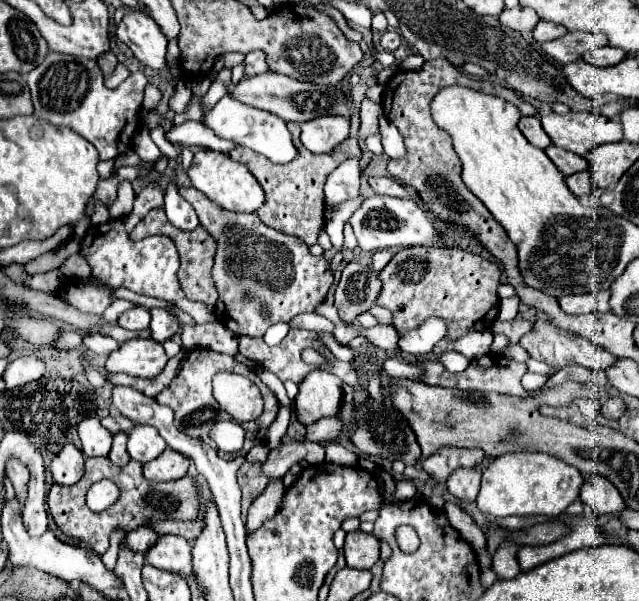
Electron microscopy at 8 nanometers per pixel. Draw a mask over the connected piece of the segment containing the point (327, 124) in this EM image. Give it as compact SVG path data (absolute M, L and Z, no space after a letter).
M342 115L316 117L302 123L302 145L312 153L328 153L348 139L350 119Z

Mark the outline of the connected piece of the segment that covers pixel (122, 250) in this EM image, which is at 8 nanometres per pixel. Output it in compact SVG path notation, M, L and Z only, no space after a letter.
M150 183L146 185L140 195L134 201L134 209L128 217L124 219L116 219L116 221L108 221L104 225L92 225L84 239L82 239L82 247L80 253L84 255L84 259L88 261L88 265L92 267L92 273L96 279L100 279L104 285L112 285L112 287L126 287L134 293L140 295L148 295L148 297L158 297L158 299L166 299L166 301L174 301L178 307L182 307L186 313L190 313L194 317L196 323L206 323L206 321L214 321L214 309L204 305L204 303L194 303L190 299L184 297L180 283L176 279L176 271L180 267L178 261L178 251L174 247L174 243L168 237L156 235L156 237L146 237L138 243L130 241L128 233L134 229L134 225L154 207L162 207L164 205L164 191L156 185Z

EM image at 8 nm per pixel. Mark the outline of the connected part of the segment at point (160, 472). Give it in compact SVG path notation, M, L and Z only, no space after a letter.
M166 449L160 457L144 465L144 477L150 481L174 481L184 477L188 471L188 457Z

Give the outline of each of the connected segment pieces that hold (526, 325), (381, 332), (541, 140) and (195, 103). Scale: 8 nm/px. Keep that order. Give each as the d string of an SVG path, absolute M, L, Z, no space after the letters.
M520 315L516 319L512 319L512 321L496 321L494 323L494 333L504 333L508 337L508 341L510 341L508 347L512 347L514 343L518 343L520 335L528 333L530 329L532 329L532 323L526 321L526 319L522 319Z
M378 325L371 329L361 330L359 335L367 338L371 344L383 350L398 348L398 336L393 326Z
M522 117L520 123L518 123L518 129L520 129L520 131L524 133L524 137L526 137L532 145L536 145L538 149L546 149L546 147L552 143L550 137L544 133L538 117Z
M192 99L192 101L190 101L190 109L188 109L188 113L184 113L184 115L176 115L174 123L180 125L182 121L188 121L188 119L202 121L202 115L200 115L200 101L198 101L198 99Z

